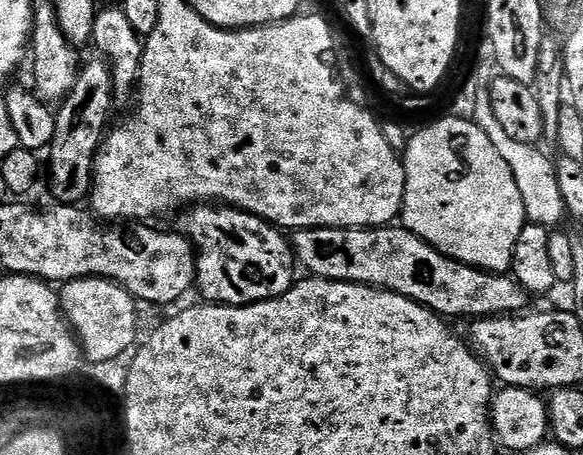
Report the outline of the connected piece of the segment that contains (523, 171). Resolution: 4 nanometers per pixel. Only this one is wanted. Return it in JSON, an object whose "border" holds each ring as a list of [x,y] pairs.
{"border":[[[478,106],[472,119],[491,138],[495,145],[495,150],[503,157],[503,162],[510,164],[511,174],[515,174],[515,186],[519,186],[519,194],[523,194],[523,206],[526,217],[534,224],[546,226],[557,226],[561,219],[566,219],[565,203],[563,194],[559,194],[559,182],[557,181],[557,170],[552,159],[548,160],[544,156],[540,147],[532,144],[515,142],[515,138],[507,138],[507,133],[503,131],[503,126],[495,118],[493,111],[487,106]]]}

